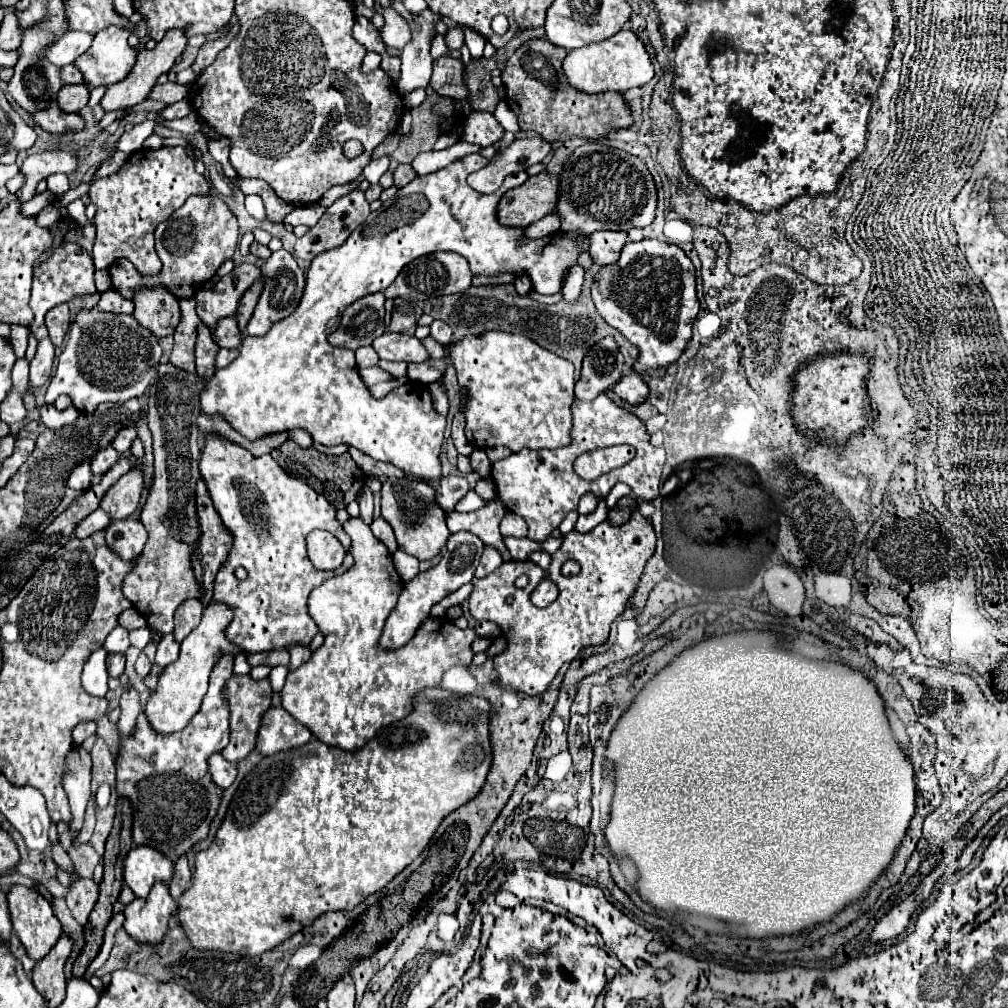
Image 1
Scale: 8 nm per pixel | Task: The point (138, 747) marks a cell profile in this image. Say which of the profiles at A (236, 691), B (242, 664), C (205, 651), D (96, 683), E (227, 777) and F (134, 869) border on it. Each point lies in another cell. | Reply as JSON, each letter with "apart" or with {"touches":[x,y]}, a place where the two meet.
{"A":{"touches":[228,712]},"B":{"touches":[232,664]},"C":{"touches":[199,706]},"D":"apart","E":{"touches":[210,773]},"F":{"touches":[155,849]}}

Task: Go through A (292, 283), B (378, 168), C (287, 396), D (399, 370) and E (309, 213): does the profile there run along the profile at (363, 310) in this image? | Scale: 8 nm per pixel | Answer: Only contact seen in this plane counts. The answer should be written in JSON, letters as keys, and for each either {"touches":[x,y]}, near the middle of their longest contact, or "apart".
{"A":"apart","B":"apart","C":{"touches":[341,318]},"D":"apart","E":"apart"}

